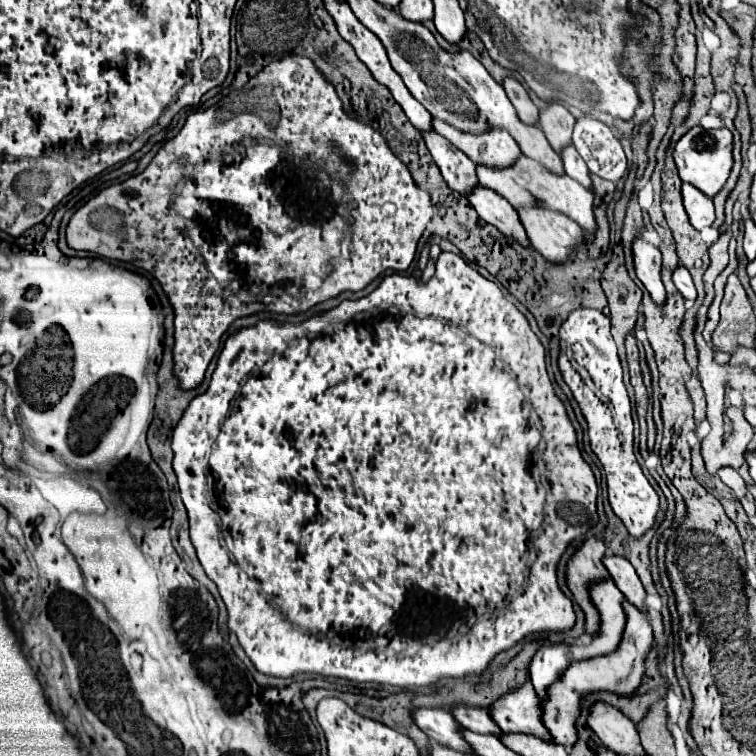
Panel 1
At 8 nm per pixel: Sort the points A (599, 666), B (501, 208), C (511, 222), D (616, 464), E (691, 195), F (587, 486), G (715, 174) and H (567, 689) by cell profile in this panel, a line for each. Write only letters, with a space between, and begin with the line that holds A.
A H
B C
D
E
F
G

